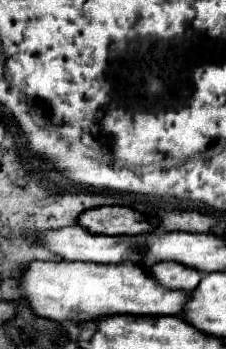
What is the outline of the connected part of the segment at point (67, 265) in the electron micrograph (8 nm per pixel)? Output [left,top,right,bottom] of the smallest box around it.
[21,262,187,322]

